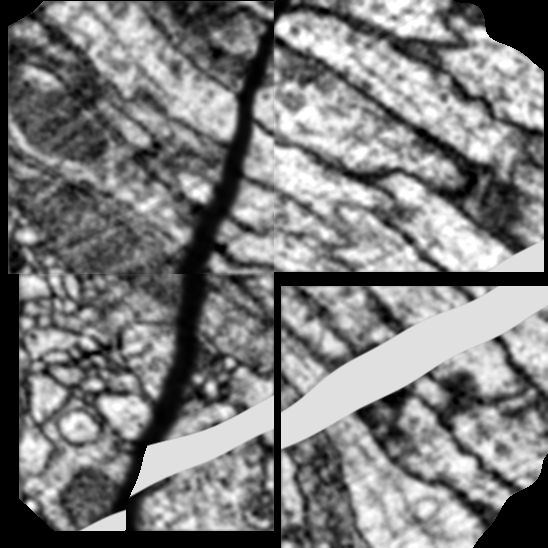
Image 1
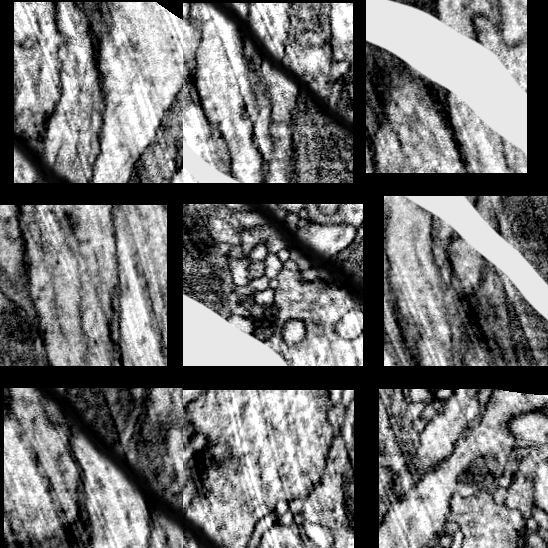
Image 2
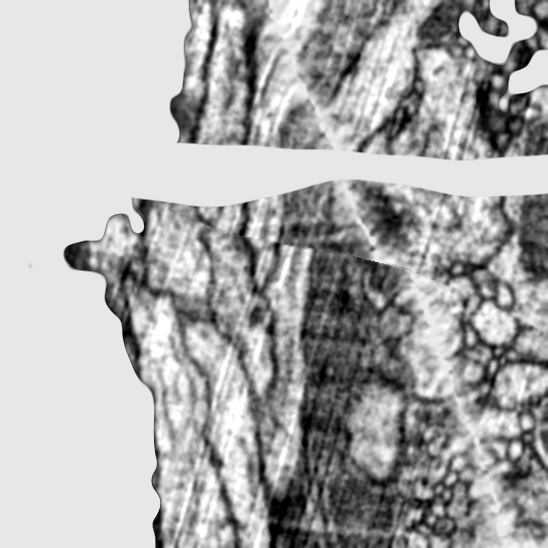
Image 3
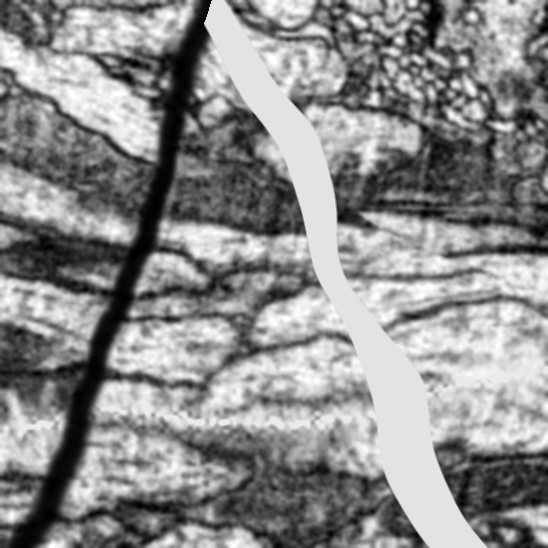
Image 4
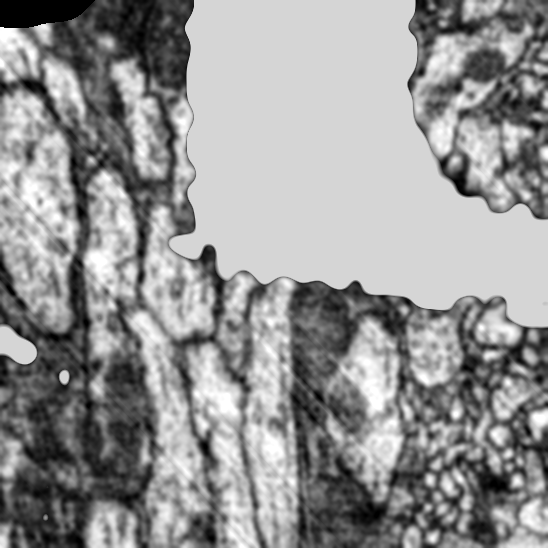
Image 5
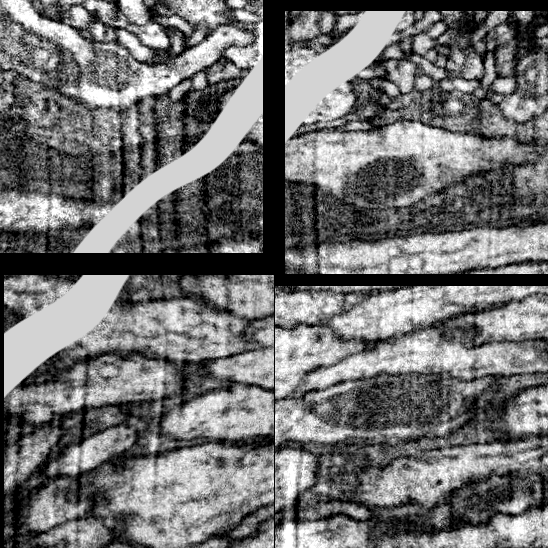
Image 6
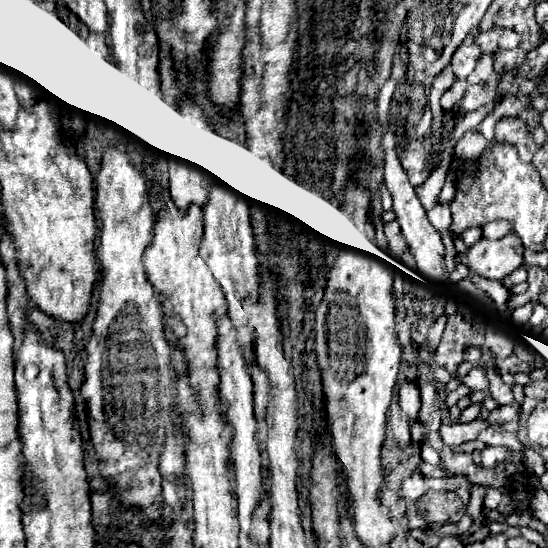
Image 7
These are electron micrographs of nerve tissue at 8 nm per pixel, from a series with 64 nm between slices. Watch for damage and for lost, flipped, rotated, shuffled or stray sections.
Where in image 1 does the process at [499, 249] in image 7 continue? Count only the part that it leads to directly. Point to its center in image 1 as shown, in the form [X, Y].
[129, 414]

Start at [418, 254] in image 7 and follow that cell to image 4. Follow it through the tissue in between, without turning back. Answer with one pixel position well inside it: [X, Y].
[6, 37]

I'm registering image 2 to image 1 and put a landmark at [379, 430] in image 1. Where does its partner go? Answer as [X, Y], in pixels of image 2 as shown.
[89, 151]

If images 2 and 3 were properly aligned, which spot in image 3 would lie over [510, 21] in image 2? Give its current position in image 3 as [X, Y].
[151, 262]

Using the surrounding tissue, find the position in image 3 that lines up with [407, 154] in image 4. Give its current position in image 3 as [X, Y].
[368, 482]

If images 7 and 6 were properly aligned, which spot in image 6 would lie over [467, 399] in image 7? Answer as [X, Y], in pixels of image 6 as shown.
[440, 52]

